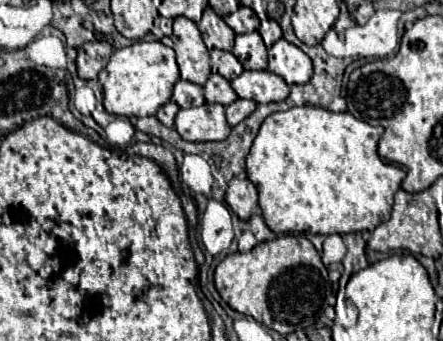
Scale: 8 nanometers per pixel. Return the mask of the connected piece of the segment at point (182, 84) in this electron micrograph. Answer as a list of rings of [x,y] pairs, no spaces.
[[[178,81],[174,85],[174,95],[172,101],[176,101],[180,107],[196,107],[196,105],[204,105],[204,89],[196,83],[190,81]]]

